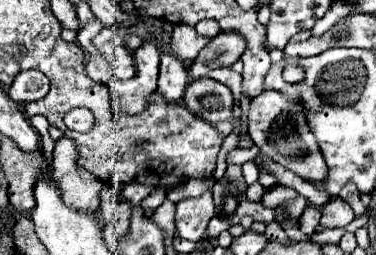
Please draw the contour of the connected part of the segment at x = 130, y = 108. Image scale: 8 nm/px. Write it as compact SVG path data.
M146 40L134 54L136 74L130 80L112 80L112 110L114 116L134 116L148 108L150 96L156 92L160 54L154 40Z

